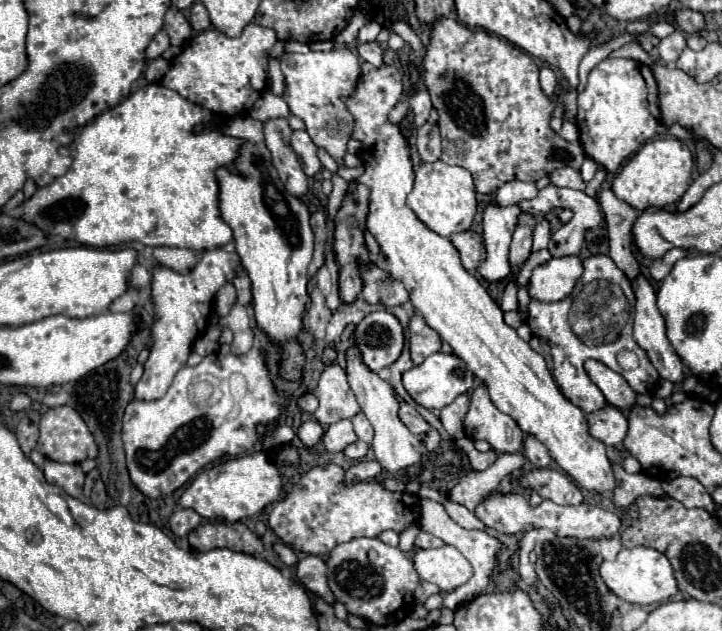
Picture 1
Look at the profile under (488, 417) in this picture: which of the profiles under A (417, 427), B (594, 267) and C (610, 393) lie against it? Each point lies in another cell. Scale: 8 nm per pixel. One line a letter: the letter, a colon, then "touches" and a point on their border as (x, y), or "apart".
A: apart
B: apart
C: apart

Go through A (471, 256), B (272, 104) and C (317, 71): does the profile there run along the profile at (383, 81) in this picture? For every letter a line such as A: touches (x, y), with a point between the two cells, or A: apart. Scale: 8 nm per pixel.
A: touches (460, 258)
B: apart
C: touches (350, 96)

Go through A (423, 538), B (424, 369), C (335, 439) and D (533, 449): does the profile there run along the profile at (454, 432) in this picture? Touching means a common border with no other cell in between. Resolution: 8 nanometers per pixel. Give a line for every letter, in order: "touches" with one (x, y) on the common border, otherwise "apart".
A: apart
B: touches (453, 400)
C: apart
D: apart

